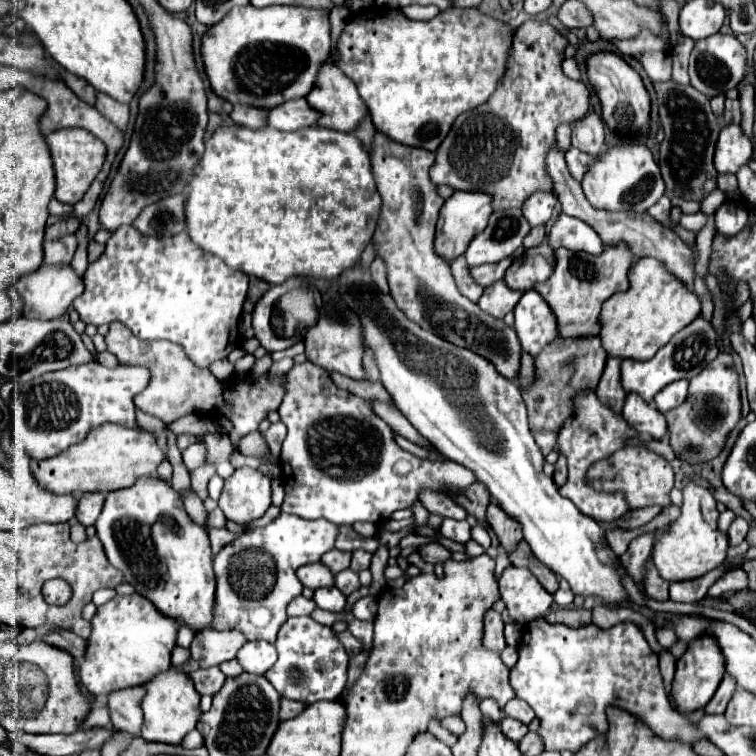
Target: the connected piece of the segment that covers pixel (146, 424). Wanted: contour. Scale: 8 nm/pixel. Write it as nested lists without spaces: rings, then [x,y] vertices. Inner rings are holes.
[[[138,408],[136,409],[136,420],[139,427],[144,428],[146,431],[154,435],[158,446],[162,449],[165,458],[167,458],[165,424],[160,419],[143,413]]]

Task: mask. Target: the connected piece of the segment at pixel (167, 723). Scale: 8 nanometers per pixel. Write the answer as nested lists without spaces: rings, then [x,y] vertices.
[[[168,669],[164,673],[158,673],[144,685],[146,695],[140,703],[144,711],[144,725],[142,725],[142,737],[146,741],[160,741],[160,743],[174,743],[178,745],[188,731],[196,727],[196,721],[200,717],[200,695],[194,689],[194,683],[184,671]]]

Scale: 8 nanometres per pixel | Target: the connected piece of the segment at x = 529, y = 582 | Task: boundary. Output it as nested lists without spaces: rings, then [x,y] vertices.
[[[506,567],[502,577],[498,579],[498,585],[508,615],[518,625],[528,625],[530,621],[544,617],[552,607],[552,595],[524,567]]]

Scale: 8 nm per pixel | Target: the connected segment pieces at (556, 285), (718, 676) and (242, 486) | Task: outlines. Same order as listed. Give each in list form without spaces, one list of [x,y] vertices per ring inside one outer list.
[[[604,245],[600,255],[574,253],[570,249],[556,249],[556,267],[554,273],[544,281],[536,283],[536,291],[550,303],[558,319],[560,337],[584,337],[600,333],[600,309],[602,303],[618,293],[628,289],[628,269],[634,263],[634,253],[626,245]]]
[[[700,637],[688,645],[688,651],[676,663],[676,677],[672,683],[672,701],[678,713],[694,713],[704,709],[716,693],[724,677],[724,657],[712,637]]]
[[[240,467],[226,479],[218,507],[226,519],[236,523],[250,523],[266,513],[270,507],[272,479],[254,467]]]

